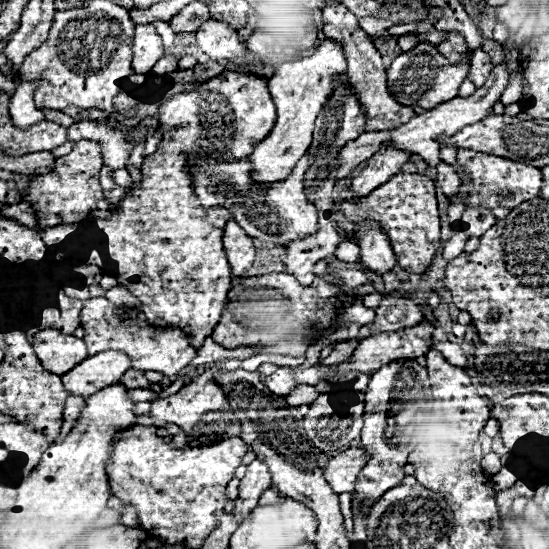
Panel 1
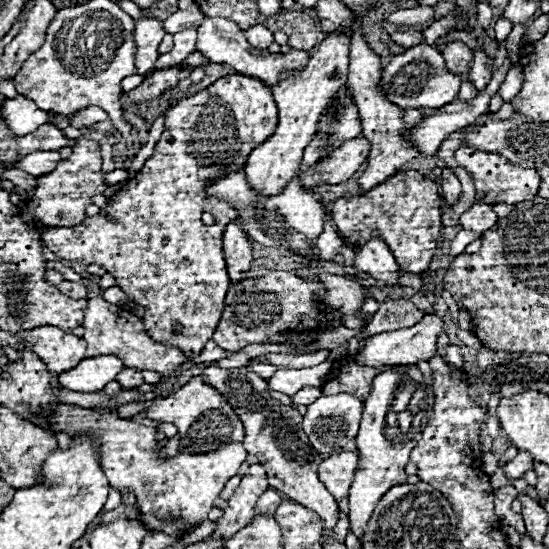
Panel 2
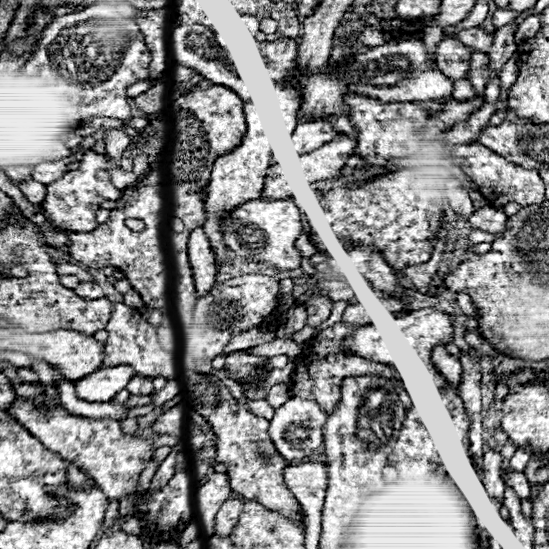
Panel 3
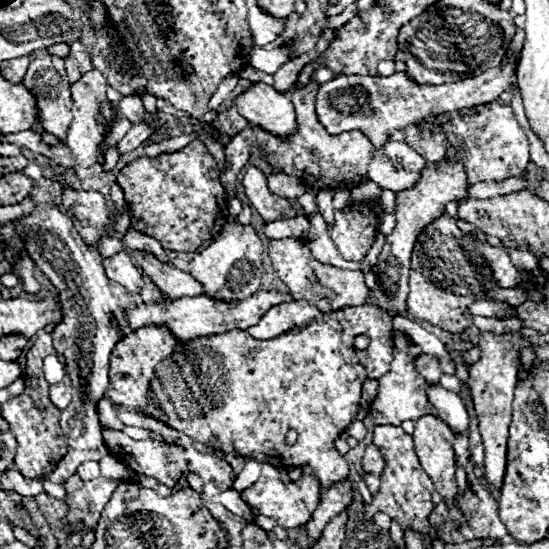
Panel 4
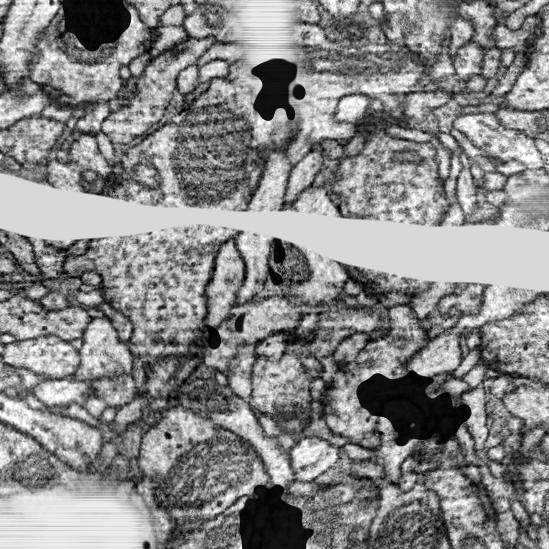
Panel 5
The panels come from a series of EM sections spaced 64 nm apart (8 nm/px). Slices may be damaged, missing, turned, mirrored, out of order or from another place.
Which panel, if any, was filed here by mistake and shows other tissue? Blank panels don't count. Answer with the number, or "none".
none

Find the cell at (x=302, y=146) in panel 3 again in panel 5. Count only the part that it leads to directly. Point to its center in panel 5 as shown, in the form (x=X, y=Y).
(x=354, y=109)

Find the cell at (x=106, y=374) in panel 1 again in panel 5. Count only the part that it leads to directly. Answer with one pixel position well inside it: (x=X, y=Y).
(x=51, y=392)

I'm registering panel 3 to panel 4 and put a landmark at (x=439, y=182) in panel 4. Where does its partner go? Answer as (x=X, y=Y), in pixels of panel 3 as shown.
(x=257, y=469)

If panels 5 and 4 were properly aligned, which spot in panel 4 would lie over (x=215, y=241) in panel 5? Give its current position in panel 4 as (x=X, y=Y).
(x=262, y=347)

